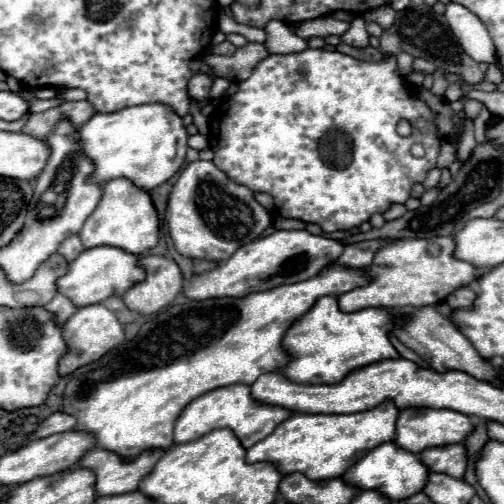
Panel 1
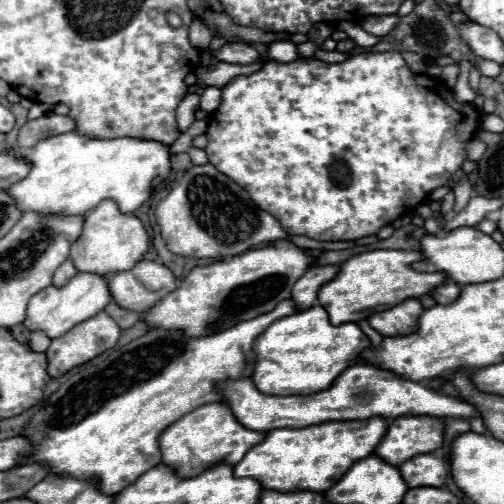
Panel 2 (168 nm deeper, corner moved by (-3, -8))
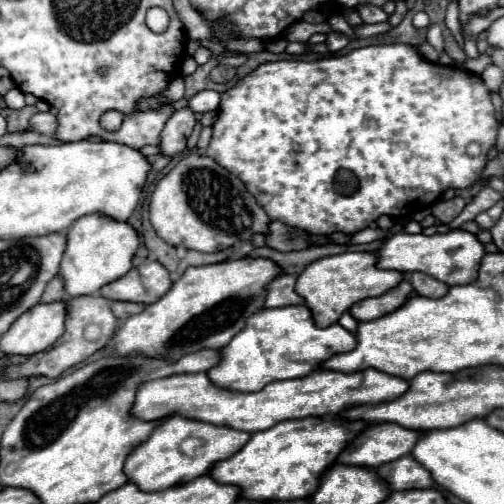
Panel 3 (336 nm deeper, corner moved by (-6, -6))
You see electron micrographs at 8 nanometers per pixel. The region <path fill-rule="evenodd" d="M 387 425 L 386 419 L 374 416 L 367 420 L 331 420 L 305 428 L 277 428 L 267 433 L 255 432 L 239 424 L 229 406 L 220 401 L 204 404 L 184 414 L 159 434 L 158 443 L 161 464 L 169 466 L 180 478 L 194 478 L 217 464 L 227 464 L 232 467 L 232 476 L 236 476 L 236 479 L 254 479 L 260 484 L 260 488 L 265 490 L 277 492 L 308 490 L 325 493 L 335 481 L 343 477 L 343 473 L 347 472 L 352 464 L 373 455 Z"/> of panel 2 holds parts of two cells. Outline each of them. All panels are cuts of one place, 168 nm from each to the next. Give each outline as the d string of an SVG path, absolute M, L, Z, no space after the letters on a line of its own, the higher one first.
M223 401L204 404L184 414L159 434L161 464L169 466L180 478L194 478L217 464L236 466L248 450L264 437L265 433L249 430L239 424Z
M374 416L367 420L331 420L305 428L277 428L265 433L264 439L232 467L232 476L254 479L265 490L325 493L352 464L373 455L387 425L386 419Z

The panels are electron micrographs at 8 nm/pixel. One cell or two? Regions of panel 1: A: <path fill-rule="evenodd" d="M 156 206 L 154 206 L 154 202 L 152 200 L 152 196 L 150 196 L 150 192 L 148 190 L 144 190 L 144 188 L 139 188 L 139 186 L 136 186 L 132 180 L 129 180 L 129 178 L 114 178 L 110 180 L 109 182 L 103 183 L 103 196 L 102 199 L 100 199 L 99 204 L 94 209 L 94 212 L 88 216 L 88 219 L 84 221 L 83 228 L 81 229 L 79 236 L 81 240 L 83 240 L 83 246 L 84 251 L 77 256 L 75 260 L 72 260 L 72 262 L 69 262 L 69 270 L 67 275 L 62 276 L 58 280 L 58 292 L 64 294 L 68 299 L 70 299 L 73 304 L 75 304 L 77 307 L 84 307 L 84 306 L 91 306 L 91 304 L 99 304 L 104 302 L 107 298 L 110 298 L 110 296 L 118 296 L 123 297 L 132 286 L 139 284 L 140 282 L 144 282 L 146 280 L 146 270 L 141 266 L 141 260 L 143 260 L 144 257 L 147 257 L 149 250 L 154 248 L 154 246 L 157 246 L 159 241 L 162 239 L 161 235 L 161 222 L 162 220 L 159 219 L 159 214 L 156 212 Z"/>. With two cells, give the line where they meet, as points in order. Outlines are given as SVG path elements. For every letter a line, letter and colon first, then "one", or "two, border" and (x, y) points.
A: two, border (85, 249), (106, 244), (121, 247), (132, 253), (145, 252), (147, 254)

